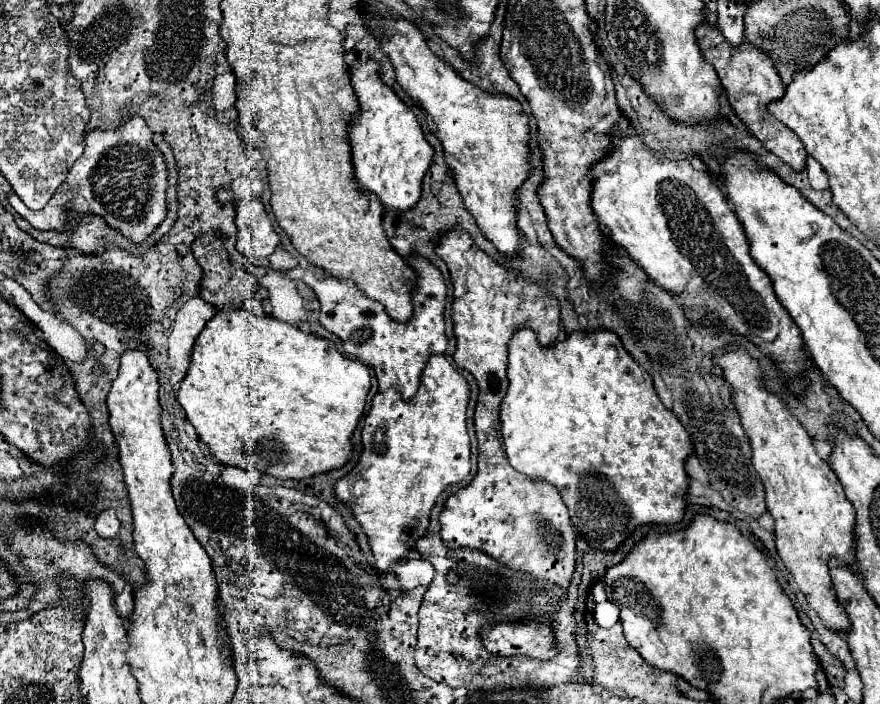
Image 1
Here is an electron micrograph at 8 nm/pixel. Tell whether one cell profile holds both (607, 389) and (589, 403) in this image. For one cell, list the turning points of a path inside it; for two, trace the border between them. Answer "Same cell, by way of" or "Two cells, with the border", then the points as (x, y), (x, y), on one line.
Same cell, by way of (594, 395)

